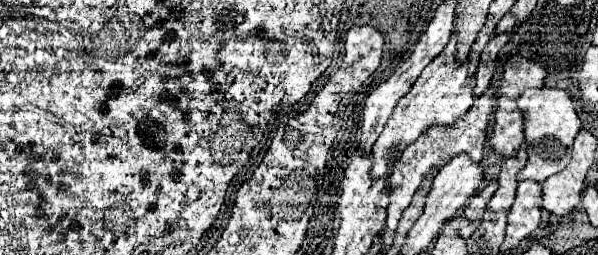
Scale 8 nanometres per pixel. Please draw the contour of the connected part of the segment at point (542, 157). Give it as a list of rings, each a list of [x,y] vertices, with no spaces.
[[[557,88],[527,90],[525,96],[519,98],[519,110],[525,118],[525,144],[529,160],[517,174],[517,180],[533,180],[541,184],[569,164],[575,134],[581,130],[581,120],[573,108],[571,96]]]

